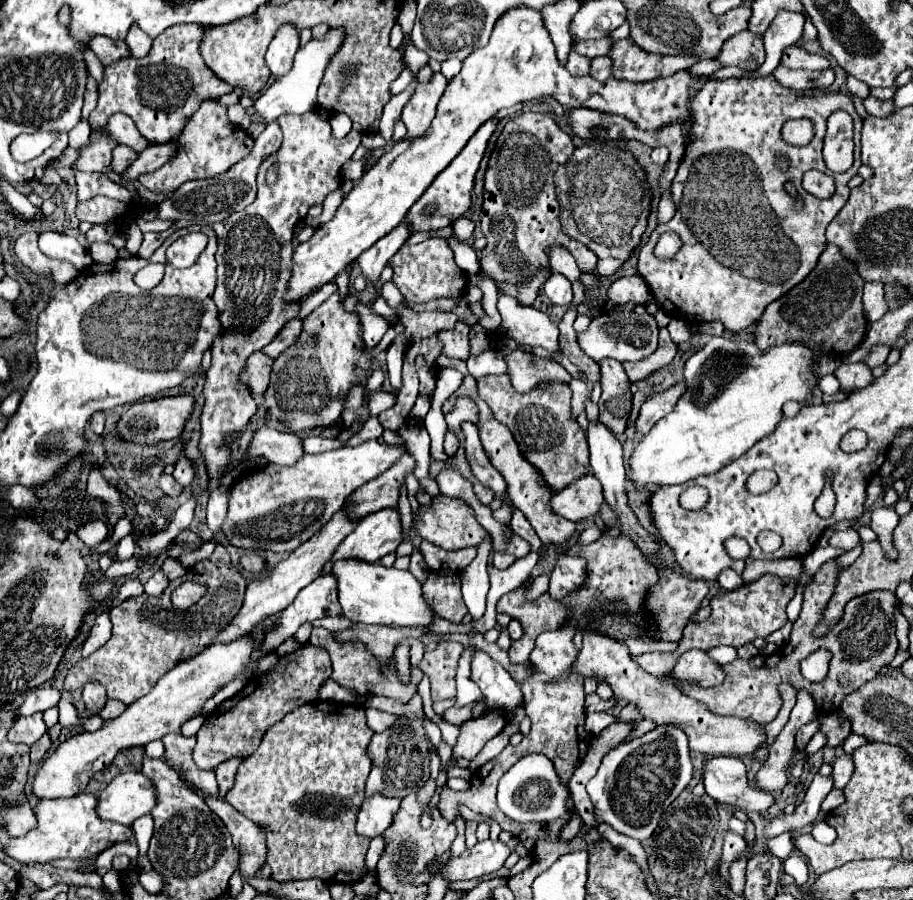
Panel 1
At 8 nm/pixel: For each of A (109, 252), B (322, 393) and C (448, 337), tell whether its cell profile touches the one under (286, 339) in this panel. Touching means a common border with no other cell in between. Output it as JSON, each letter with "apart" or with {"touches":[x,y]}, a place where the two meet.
{"A":"apart","B":{"touches":[294,342]},"C":"apart"}

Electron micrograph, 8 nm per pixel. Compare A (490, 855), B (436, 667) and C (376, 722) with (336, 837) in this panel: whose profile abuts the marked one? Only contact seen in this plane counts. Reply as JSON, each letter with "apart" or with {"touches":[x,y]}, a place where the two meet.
{"A":"apart","B":"apart","C":{"touches":[367,721]}}

